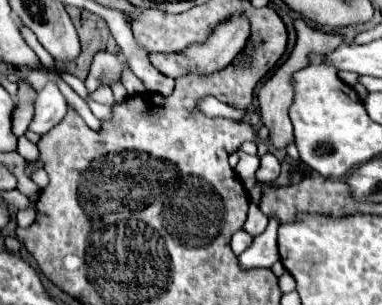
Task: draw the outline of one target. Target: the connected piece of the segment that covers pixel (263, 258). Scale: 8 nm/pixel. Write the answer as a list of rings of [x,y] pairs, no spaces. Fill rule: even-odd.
[[[270,218],[267,226],[266,231],[258,235],[244,253],[240,253],[240,263],[246,269],[272,267],[276,261],[280,261],[278,245],[276,245],[276,227],[272,227],[278,226],[277,219]]]

